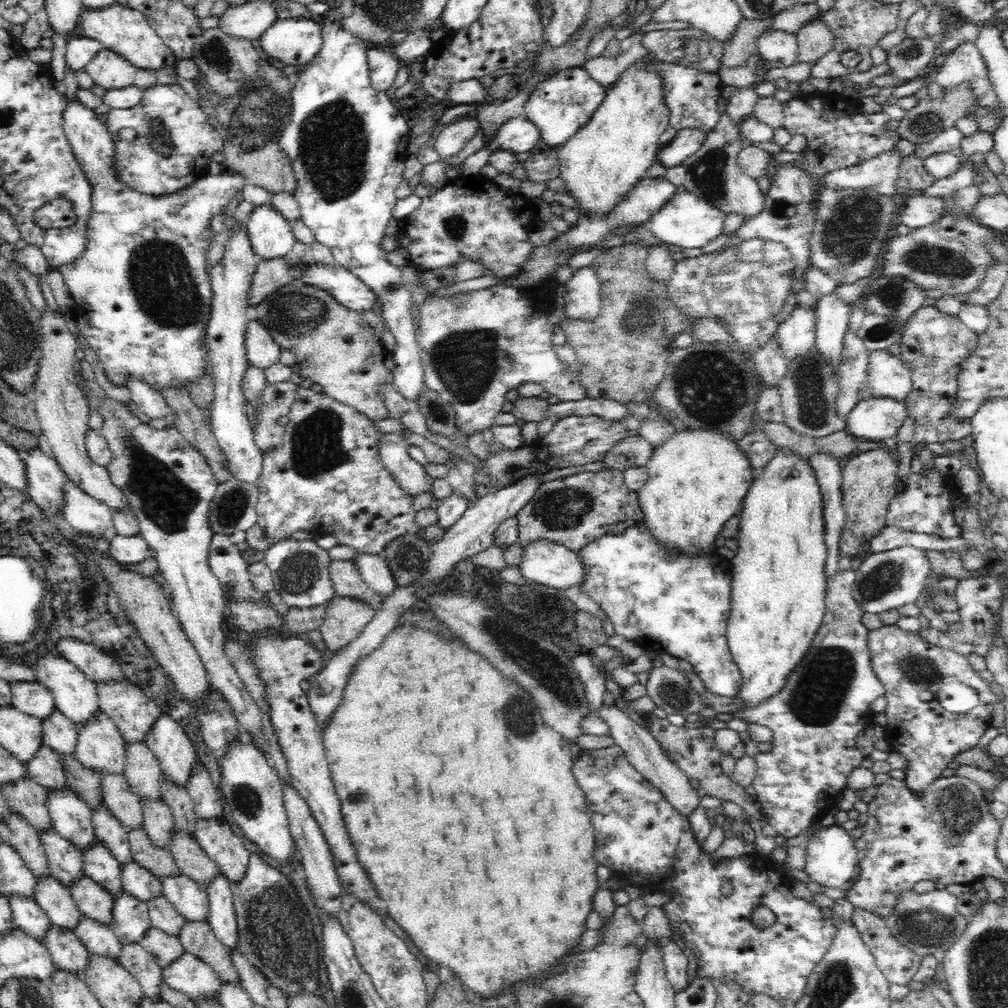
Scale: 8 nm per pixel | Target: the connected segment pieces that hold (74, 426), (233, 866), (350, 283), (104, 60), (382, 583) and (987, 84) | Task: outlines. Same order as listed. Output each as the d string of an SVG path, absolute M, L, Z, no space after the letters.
M48 305L41 313L40 332L43 341L43 356L39 360L39 370L36 371L33 388L38 423L42 428L42 434L50 442L54 459L71 482L76 483L92 499L106 504L112 511L132 513L124 493L111 481L107 468L92 463L88 457L85 438L90 430L88 427L90 409L87 400L83 397L82 389L76 383L74 354L79 344L74 334L68 329L66 319L67 316L63 312L54 311Z
M198 819L193 835L228 882L236 884L244 878L251 853L227 822Z
M310 261L301 266L298 281L324 289L340 304L357 313L370 311L377 304L382 311L379 296L347 268Z
M100 47L96 56L84 66L96 86L106 91L122 90L134 85L136 68L118 53Z
M366 552L358 553L353 561L358 573L369 588L369 592L382 596L392 594L395 589L395 580L386 557L382 554L373 555Z
M964 41L946 54L934 81L943 91L968 83L978 99L978 107L989 108L996 116L1003 118L996 90L988 78L988 65L974 42Z

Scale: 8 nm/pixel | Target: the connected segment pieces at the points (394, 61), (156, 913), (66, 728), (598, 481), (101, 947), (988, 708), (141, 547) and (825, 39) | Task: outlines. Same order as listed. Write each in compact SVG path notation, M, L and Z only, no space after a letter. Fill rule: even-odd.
M368 44L369 77L372 87L378 92L386 92L392 87L398 69L403 65L390 49L381 49Z
M162 894L148 901L149 918L153 928L162 930L172 936L179 936L180 930L186 926L187 920Z
M54 707L53 713L48 715L46 720L41 720L41 724L43 743L60 755L60 758L75 751L78 726L66 718L60 710Z
M603 467L600 472L580 472L541 485L532 500L518 511L520 546L532 540L550 540L578 552L607 535L611 524L642 519L637 492L627 488L624 474L618 470Z
M82 915L73 932L75 936L87 947L90 954L106 956L113 960L120 960L121 943L116 934L104 924L94 923Z
M883 625L881 628L869 631L867 645L871 652L873 671L884 685L884 695L888 704L885 711L887 723L884 726L885 735L883 738L889 744L890 751L898 752L908 761L908 766L904 769L905 776L903 779L906 786L912 792L922 792L928 784L934 782L936 778L942 777L942 771L948 768L950 762L954 761L956 754L974 748L985 730L995 724L997 695L990 688L990 683L978 675L978 671L974 670L963 654L932 645L932 643L926 643L919 632L916 634L904 633L898 625ZM954 681L978 691L979 702L968 713L961 716L947 713L936 696L930 701L920 700L920 692L928 690L928 692L936 695L942 683Z
M141 533L132 536L113 534L110 536L108 553L122 566L128 564L140 564L148 557L148 543Z
M823 16L810 20L797 34L798 38L798 62L811 62L814 64L822 58L832 47L833 32L825 27Z

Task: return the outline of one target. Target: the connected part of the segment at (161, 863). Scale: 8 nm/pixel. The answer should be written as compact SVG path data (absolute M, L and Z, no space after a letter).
M144 827L127 831L133 859L140 865L149 868L158 879L177 875L180 872L171 850L168 847L156 847Z

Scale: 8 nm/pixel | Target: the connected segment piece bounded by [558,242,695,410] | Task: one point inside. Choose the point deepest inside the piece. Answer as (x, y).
(622, 353)

